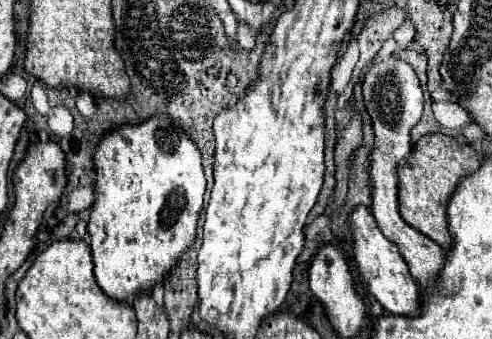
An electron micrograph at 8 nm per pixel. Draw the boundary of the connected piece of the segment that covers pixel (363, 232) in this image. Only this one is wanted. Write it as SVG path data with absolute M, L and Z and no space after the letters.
M358 206L352 210L348 216L348 226L352 230L352 240L354 240L354 260L358 264L358 272L362 278L362 284L366 290L384 306L384 310L400 316L414 316L420 312L420 288L410 276L408 264L400 256L396 244L386 240L386 236L380 232L376 222L372 220L372 214L366 206Z

